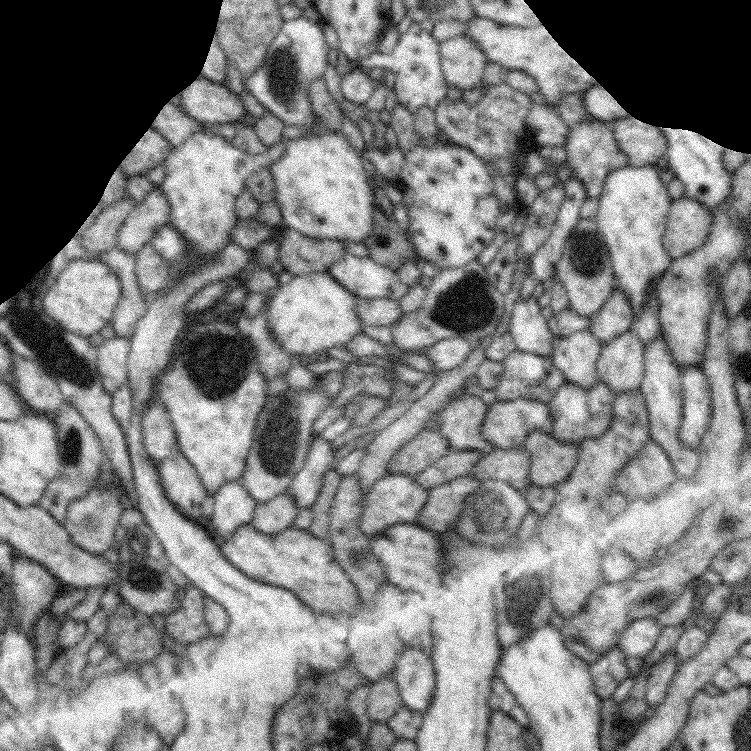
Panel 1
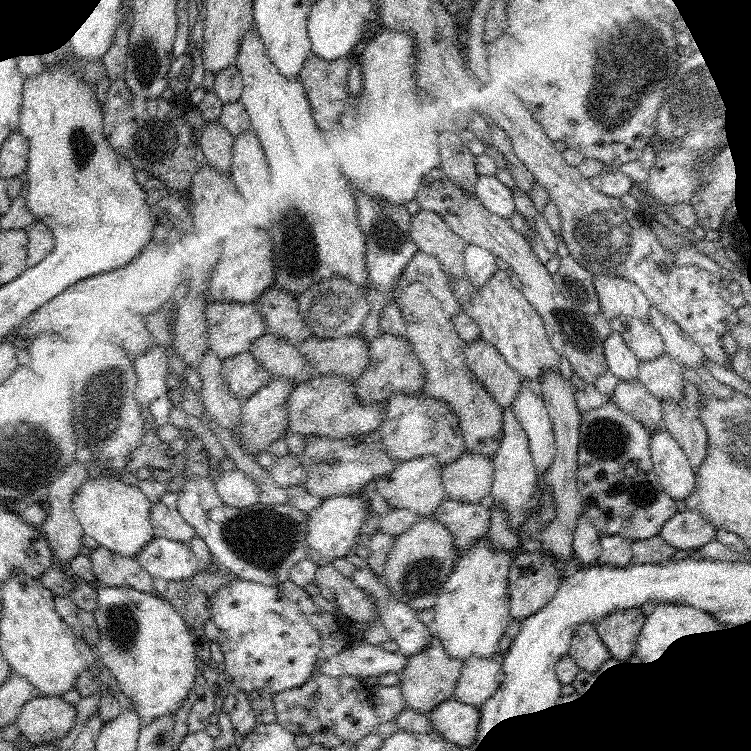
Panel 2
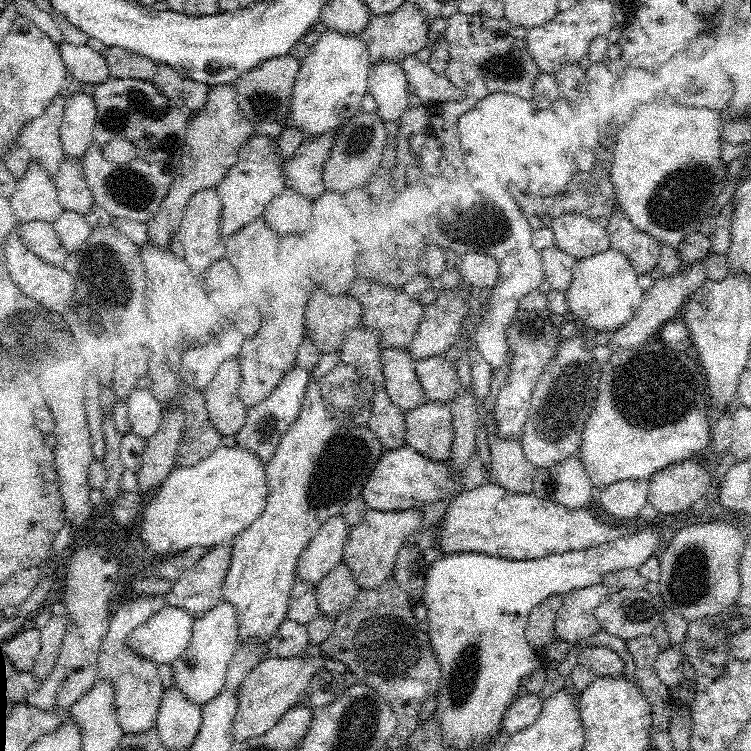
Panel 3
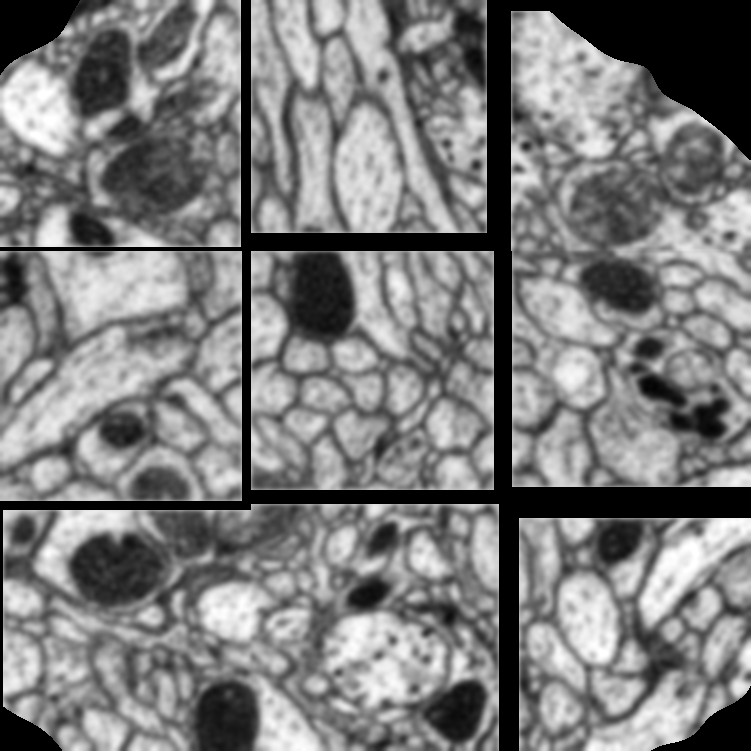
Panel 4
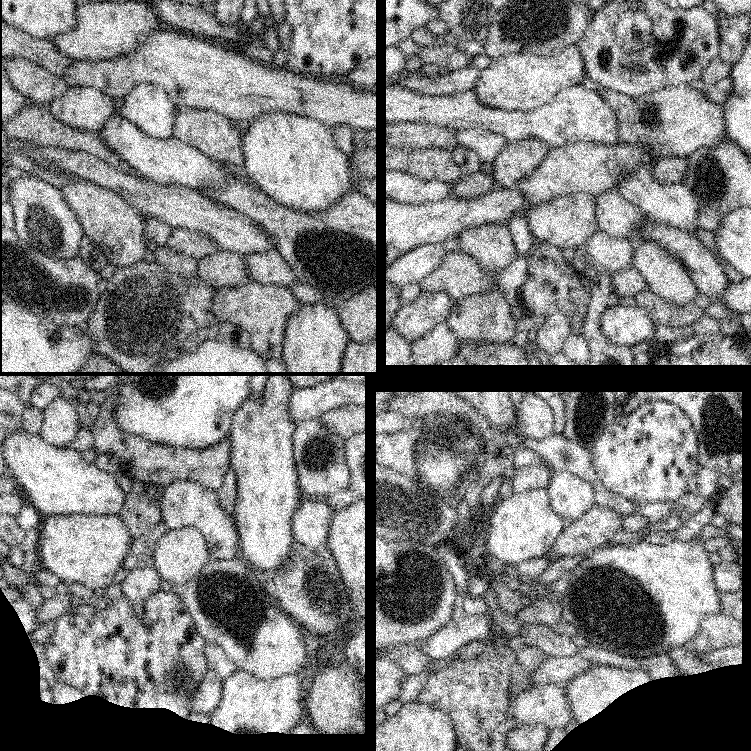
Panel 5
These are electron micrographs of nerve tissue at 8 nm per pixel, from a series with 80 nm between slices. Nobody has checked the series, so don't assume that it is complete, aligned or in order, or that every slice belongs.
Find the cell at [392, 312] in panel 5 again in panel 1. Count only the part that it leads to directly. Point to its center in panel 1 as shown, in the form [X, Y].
[439, 513]

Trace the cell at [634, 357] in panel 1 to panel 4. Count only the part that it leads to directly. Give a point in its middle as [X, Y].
[489, 453]

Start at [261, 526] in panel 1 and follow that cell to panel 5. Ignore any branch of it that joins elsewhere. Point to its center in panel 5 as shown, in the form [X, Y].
[348, 420]

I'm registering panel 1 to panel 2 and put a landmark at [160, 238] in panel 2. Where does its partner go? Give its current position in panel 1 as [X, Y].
[327, 609]

